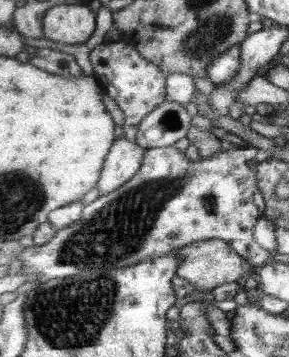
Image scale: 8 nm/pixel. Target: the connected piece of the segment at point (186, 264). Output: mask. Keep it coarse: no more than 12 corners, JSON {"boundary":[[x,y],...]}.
{"boundary":[[225,240],[181,249],[176,276],[205,292],[256,268]]}

